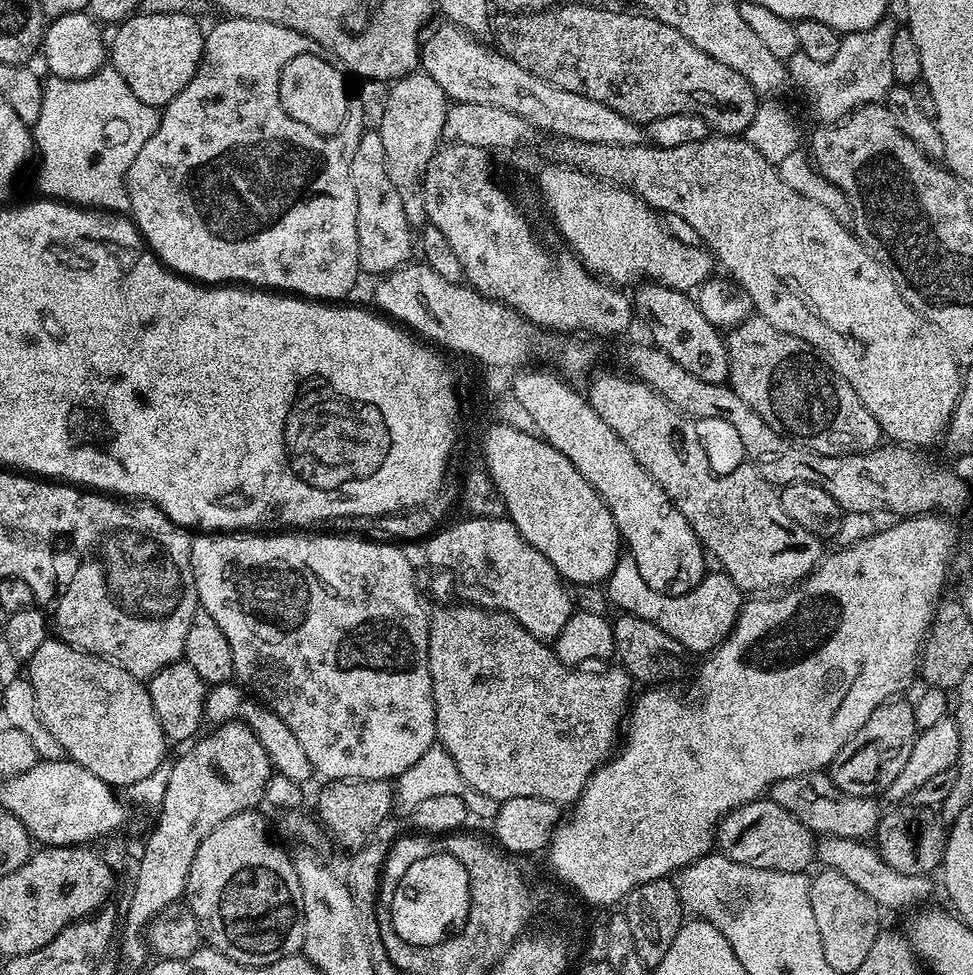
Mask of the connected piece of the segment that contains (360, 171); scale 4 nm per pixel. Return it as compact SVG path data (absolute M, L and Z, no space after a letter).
M366 130L362 138L358 138L358 150L354 150L354 158L350 162L350 178L354 182L354 198L358 198L360 271L379 278L409 263L414 256L414 229L410 222L406 222L402 198L398 198L398 190L394 190L390 174L386 174L386 150L379 131Z

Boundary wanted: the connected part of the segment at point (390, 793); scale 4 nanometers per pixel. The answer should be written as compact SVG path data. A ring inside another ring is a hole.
M329 780L323 785L325 788L316 796L316 812L320 815L319 823L328 827L328 832L347 850L358 849L373 833L378 822L391 817L394 810L394 788L386 780Z

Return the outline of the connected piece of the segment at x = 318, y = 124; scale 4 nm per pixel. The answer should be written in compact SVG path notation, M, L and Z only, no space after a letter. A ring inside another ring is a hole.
M307 52L290 58L290 62L284 64L278 82L278 98L282 102L282 110L286 110L294 122L310 126L314 134L333 136L348 121L350 89L343 75L345 73L337 65L326 62L323 54Z

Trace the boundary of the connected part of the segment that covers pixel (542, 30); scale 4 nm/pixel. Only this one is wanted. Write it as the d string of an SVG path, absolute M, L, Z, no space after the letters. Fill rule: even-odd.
M557 3L551 8L542 8L538 12L508 14L503 17L505 20L498 21L499 19L497 19L494 24L495 47L502 50L504 55L509 56L515 64L522 66L522 70L530 70L530 74L534 74L554 86L562 86L562 90L570 90L574 94L594 98L594 102L602 102L602 106L610 106L610 110L618 110L618 114L635 120L641 126L646 126L654 118L666 118L666 114L694 114L702 117L717 133L738 136L745 133L747 127L754 120L760 105L760 96L750 86L750 82L747 82L746 78L736 70L731 70L730 66L725 66L722 62L718 62L717 59L706 54L705 51L700 50L698 46L694 46L694 42L686 42L686 38L682 38L682 34L678 34L678 30L658 22L653 16L647 14L635 16L632 12L611 12L608 8L591 8L588 4L559 4Z

